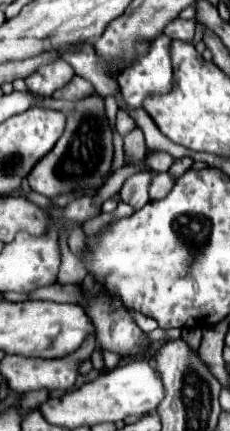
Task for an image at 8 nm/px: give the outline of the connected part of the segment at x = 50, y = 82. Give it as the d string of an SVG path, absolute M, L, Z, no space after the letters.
M60 59L60 61L48 63L48 65L40 67L36 73L32 73L32 75L26 79L26 85L28 85L28 89L30 89L34 95L52 97L52 93L58 91L58 89L62 89L66 83L70 83L74 75L76 75L76 73L72 71L72 67L68 67L68 63L64 63L64 61Z

